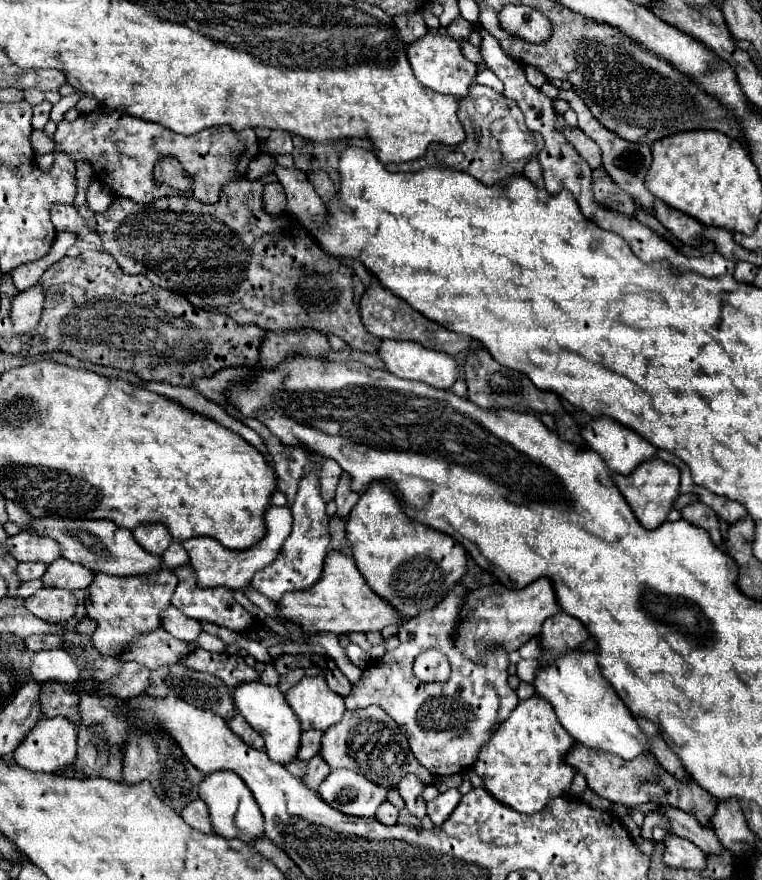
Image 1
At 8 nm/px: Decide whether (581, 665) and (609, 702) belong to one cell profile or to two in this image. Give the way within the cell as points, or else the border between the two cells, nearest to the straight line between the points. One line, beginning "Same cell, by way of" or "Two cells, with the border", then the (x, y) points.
Same cell, by way of (596, 675), (609, 698)

